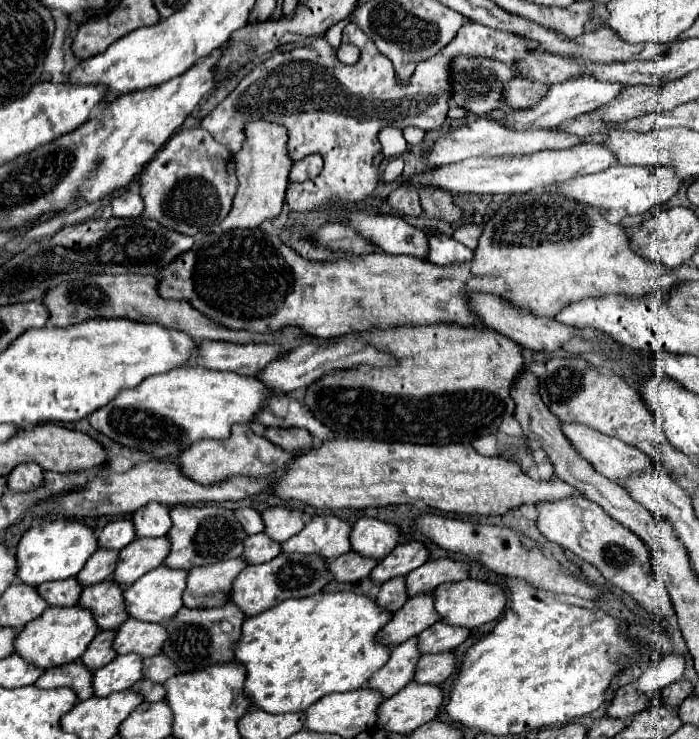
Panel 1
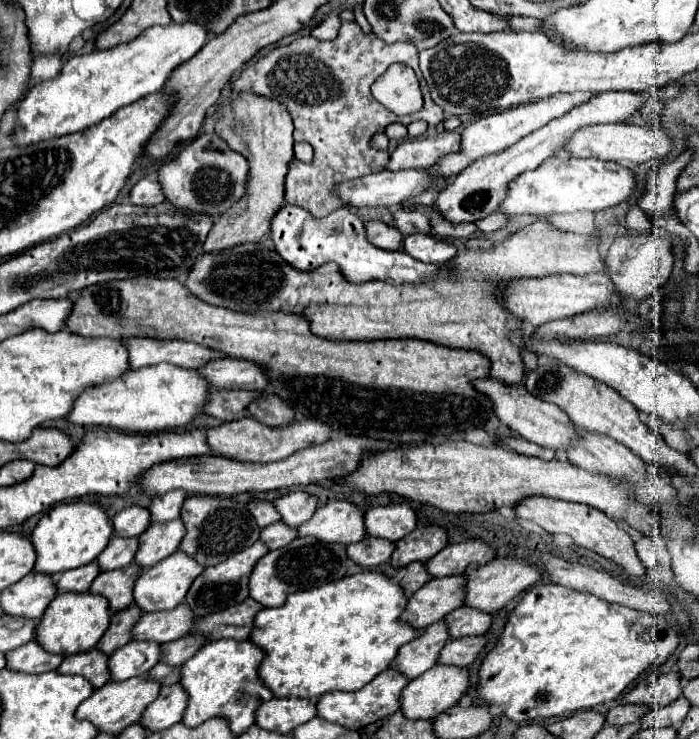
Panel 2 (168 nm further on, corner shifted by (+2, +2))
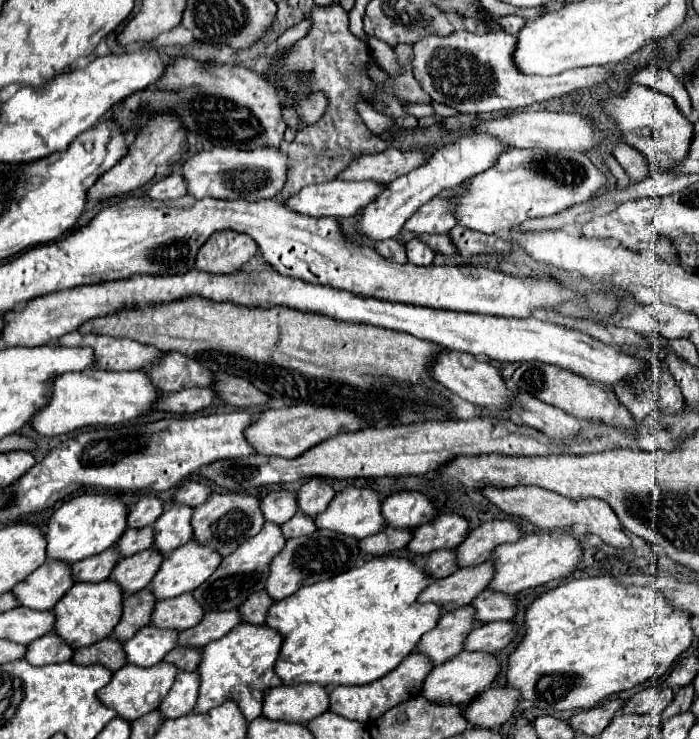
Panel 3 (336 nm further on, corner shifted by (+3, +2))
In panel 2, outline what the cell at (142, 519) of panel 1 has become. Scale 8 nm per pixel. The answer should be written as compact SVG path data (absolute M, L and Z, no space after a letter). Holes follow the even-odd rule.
M175 489L175 491L169 491L161 497L155 497L153 503L149 505L149 511L151 511L151 521L171 521L171 519L177 519L181 515L181 507L187 499L187 493L183 489Z

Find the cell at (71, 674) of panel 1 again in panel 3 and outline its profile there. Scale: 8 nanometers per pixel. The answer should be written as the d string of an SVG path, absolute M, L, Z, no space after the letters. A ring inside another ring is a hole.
M106 637L100 643L76 649L72 663L76 663L76 665L104 665L106 669L110 669L114 673L124 665L122 643L116 641L114 637Z

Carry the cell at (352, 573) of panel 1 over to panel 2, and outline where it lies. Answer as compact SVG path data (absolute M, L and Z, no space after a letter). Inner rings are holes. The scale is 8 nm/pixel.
M365 537L359 543L353 543L347 547L349 559L363 567L377 567L385 561L389 561L391 553L395 551L395 543L387 539L377 539L377 537Z

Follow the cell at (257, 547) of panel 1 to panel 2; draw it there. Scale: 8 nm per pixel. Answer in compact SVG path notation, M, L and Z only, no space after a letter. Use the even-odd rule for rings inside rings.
M283 521L273 523L261 531L261 541L265 541L265 545L269 545L269 549L281 549L281 547L289 545L295 537L297 537L297 529L291 529Z

